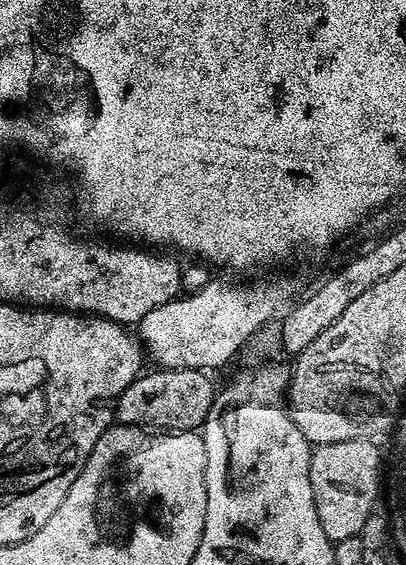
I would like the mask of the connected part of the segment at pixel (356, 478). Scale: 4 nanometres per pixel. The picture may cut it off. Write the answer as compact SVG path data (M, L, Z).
M365 443L319 446L310 455L310 479L312 496L316 500L316 516L320 516L324 536L328 536L333 543L359 537L377 481L377 454L374 447Z

